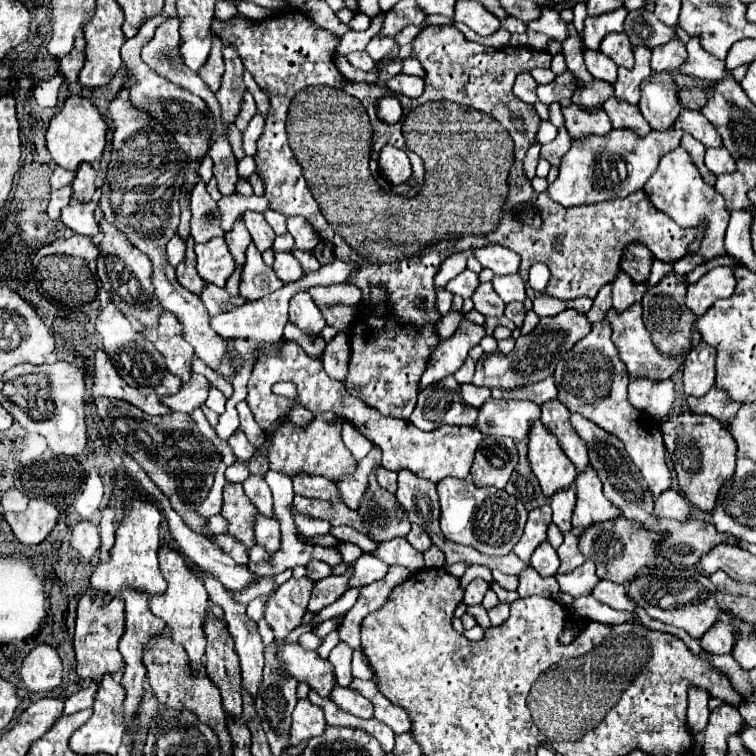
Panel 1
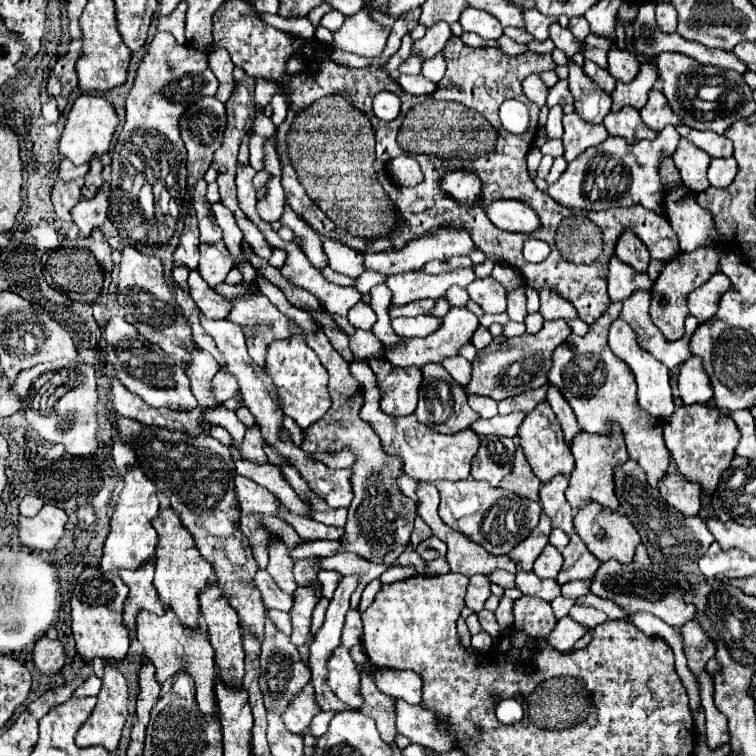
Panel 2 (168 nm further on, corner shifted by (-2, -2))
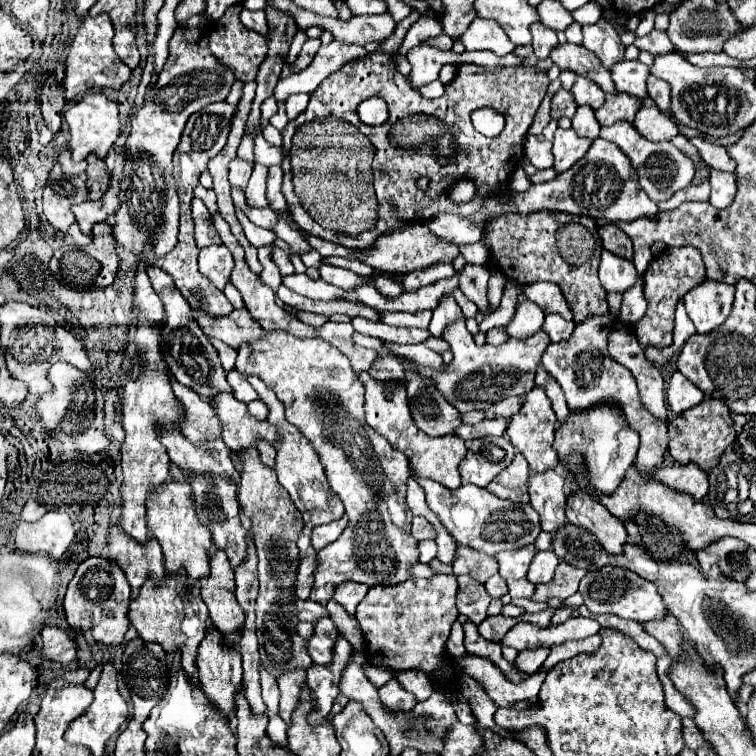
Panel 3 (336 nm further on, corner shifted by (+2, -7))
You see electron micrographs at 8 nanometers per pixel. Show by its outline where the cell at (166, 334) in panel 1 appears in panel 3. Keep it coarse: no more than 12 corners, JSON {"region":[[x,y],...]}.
{"region":[[231,394],[215,398],[223,442],[231,450],[279,442],[277,428],[251,418]]}

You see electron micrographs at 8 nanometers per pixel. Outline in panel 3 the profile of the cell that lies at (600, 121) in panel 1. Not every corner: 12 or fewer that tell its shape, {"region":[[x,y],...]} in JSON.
{"region":[[557,128],[553,140],[553,170],[569,170],[581,160],[591,140],[573,128]]}

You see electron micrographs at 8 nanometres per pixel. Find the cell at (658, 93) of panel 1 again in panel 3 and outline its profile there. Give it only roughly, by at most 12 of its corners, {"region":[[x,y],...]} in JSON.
{"region":[[641,106],[633,126],[651,142],[679,134],[677,124],[657,106]]}

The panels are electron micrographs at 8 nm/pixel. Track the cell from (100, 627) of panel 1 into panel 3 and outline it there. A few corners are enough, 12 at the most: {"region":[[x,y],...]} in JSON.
{"region":[[109,558],[83,560],[63,600],[71,628],[103,644],[127,632],[129,584]]}

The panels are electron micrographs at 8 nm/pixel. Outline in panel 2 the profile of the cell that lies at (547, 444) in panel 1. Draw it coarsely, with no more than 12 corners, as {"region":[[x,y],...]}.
{"region":[[547,401],[519,427],[531,471],[547,483],[575,469]]}

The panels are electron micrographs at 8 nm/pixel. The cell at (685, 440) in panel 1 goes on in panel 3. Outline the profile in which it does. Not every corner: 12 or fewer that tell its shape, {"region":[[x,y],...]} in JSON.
{"region":[[709,396],[669,420],[669,452],[701,470],[735,442],[731,410]]}

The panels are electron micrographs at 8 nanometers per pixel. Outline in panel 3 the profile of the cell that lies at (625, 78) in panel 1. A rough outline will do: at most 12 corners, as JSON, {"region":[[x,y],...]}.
{"region":[[607,94],[595,112],[601,126],[633,122],[641,102],[627,94]]}

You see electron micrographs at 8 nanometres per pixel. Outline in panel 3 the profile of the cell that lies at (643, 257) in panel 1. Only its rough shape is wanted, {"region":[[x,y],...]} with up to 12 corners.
{"region":[[601,224],[603,248],[633,260],[631,238],[617,224]]}

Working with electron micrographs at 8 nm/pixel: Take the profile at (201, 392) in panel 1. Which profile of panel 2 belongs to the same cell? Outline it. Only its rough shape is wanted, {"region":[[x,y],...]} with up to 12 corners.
{"region":[[223,373],[211,381],[211,393],[219,403],[231,399],[239,387],[235,377]]}

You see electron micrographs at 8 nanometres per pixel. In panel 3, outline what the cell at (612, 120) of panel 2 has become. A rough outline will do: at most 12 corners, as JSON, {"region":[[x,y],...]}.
{"region":[[631,122],[601,128],[655,202],[691,184],[693,162],[671,142],[645,140]]}

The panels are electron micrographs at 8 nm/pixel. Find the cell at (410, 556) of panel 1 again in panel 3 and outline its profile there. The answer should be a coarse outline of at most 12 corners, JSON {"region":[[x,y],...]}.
{"region":[[315,622],[309,654],[315,664],[331,664],[337,626]]}

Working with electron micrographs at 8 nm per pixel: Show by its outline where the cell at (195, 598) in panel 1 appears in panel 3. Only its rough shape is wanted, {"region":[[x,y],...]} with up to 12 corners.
{"region":[[189,482],[161,484],[147,500],[147,528],[165,570],[209,572],[211,532]]}

